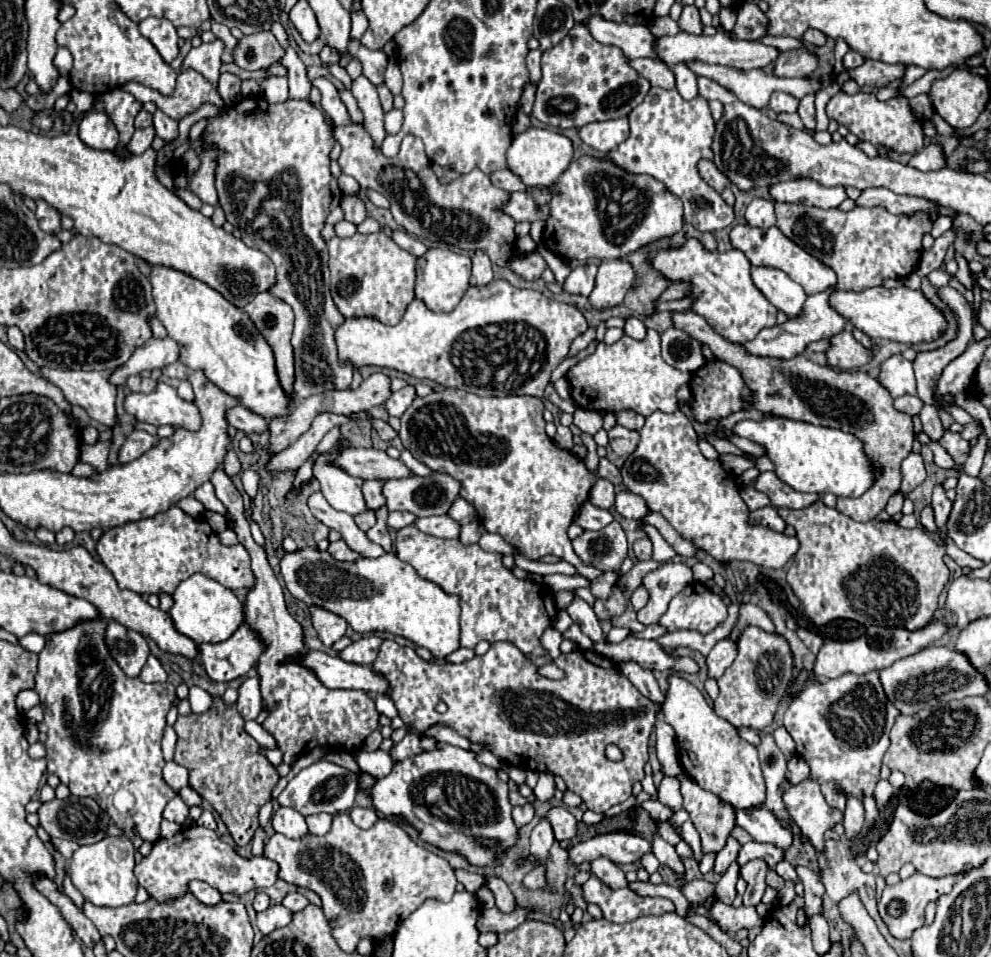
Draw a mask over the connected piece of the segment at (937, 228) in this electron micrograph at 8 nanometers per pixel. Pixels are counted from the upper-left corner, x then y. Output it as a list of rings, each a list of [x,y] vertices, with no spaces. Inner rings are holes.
[[[938,216],[933,224],[933,228],[930,232],[934,239],[941,236],[945,231],[950,229],[953,225],[953,219],[948,216]]]

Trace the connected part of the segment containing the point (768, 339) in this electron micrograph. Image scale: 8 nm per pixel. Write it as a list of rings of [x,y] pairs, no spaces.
[[[827,288],[815,296],[809,296],[807,302],[805,302],[805,312],[803,316],[799,316],[797,320],[787,320],[785,324],[781,326],[773,326],[773,328],[765,328],[757,334],[755,340],[751,342],[745,342],[745,348],[755,354],[755,356],[773,356],[773,358],[789,358],[789,356],[797,356],[797,354],[803,354],[805,346],[809,342],[815,342],[815,340],[825,340],[837,332],[841,332],[847,324],[849,324],[849,318],[841,316],[829,302],[833,294],[833,288]]]

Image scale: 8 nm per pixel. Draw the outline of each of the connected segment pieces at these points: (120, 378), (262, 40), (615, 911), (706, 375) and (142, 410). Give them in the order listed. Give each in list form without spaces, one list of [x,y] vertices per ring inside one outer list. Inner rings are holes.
[[[149,338],[143,346],[135,348],[135,352],[131,354],[131,358],[117,366],[111,376],[109,382],[119,386],[125,384],[129,376],[135,376],[143,370],[155,370],[155,368],[163,368],[171,362],[175,362],[179,358],[179,346],[175,344],[175,340],[165,338],[165,340],[157,340],[157,338]]]
[[[271,32],[243,36],[233,52],[235,64],[243,70],[261,70],[281,60],[281,46]]]
[[[591,876],[581,886],[581,890],[587,904],[597,904],[605,912],[605,918],[617,924],[631,922],[645,914],[665,914],[675,910],[673,902],[667,898],[641,898],[629,888],[613,890],[607,884],[603,884],[597,876]]]
[[[713,360],[699,368],[689,382],[693,390],[693,414],[697,420],[723,418],[745,406],[741,392],[745,384],[737,368]]]
[[[159,382],[157,392],[151,394],[127,394],[125,410],[135,420],[155,426],[169,424],[173,428],[185,428],[197,432],[201,428],[201,414],[195,402],[187,402],[177,396],[175,388]]]

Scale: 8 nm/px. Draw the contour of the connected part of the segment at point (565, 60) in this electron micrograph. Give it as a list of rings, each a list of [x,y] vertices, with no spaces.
[[[575,24],[557,46],[543,52],[541,68],[543,78],[537,84],[531,116],[559,130],[581,128],[595,120],[623,118],[643,102],[651,88],[643,76],[629,68],[619,48],[609,48],[593,40],[583,24]]]

